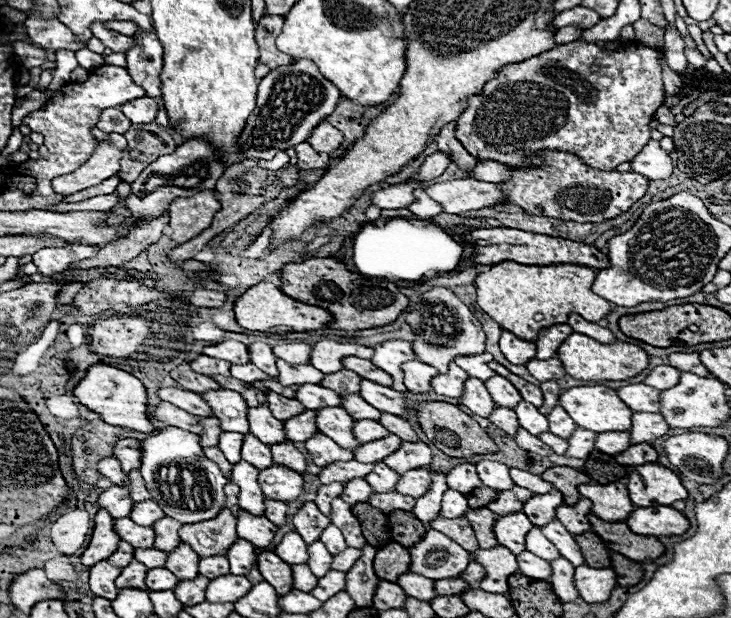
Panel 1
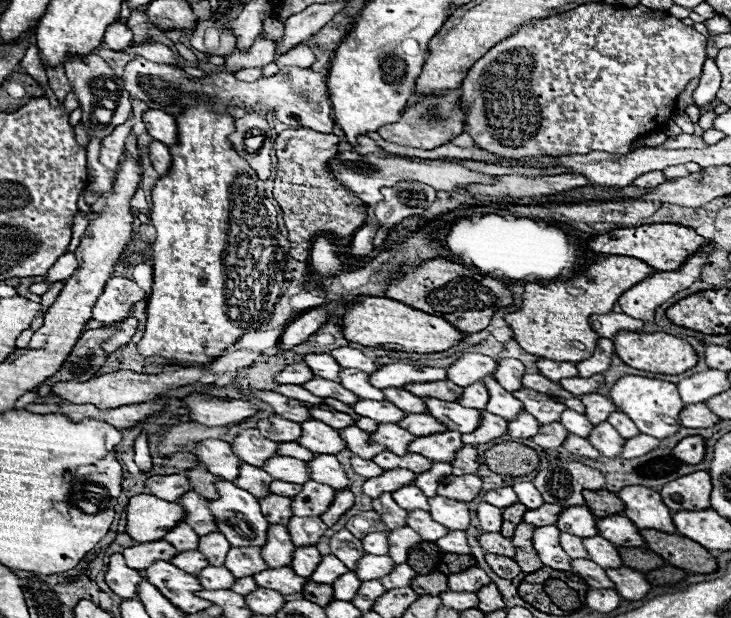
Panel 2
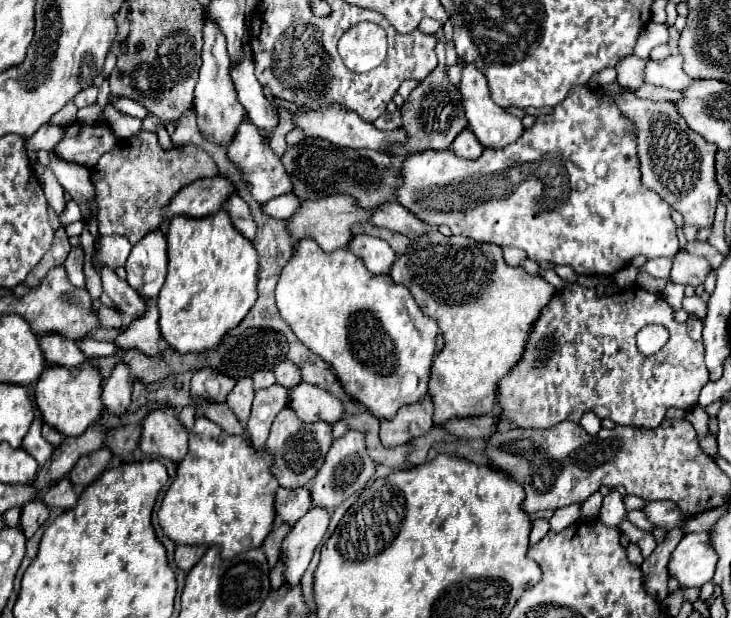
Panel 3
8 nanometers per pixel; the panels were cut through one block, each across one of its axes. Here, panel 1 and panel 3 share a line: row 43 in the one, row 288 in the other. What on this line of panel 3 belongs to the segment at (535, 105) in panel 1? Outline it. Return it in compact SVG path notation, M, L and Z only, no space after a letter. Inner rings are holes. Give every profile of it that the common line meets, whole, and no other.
M570 284L570 288L562 294L556 294L556 298L542 310L538 322L534 324L534 330L528 338L528 344L526 344L526 354L524 358L518 362L518 366L508 374L504 376L504 380L500 380L498 384L498 408L500 408L500 414L506 416L508 420L512 420L516 426L520 428L552 428L554 424L560 424L564 420L572 420L572 422L580 422L582 414L584 412L594 412L598 418L610 418L614 424L622 424L622 426L640 426L640 428L656 428L662 420L664 420L664 414L668 408L682 408L682 410L690 410L698 404L698 394L702 390L702 386L708 382L708 370L704 366L704 344L702 342L694 342L688 332L686 332L686 324L678 324L674 320L674 310L666 304L666 300L660 296L660 294L650 294L638 286L632 286L616 296L596 296L596 290L592 288L584 288L584 286L578 286L578 284ZM628 322L652 322L652 324L662 324L668 332L670 332L670 338L668 342L664 344L664 348L660 348L656 354L652 354L652 360L650 358L644 358L638 348L636 348L636 324L628 324Z

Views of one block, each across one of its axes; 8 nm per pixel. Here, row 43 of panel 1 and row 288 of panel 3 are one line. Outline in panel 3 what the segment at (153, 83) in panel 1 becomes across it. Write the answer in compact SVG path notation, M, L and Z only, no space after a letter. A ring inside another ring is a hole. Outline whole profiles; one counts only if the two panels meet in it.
M162 230L148 232L140 244L132 246L126 262L126 282L140 296L156 296L166 278L166 236Z

